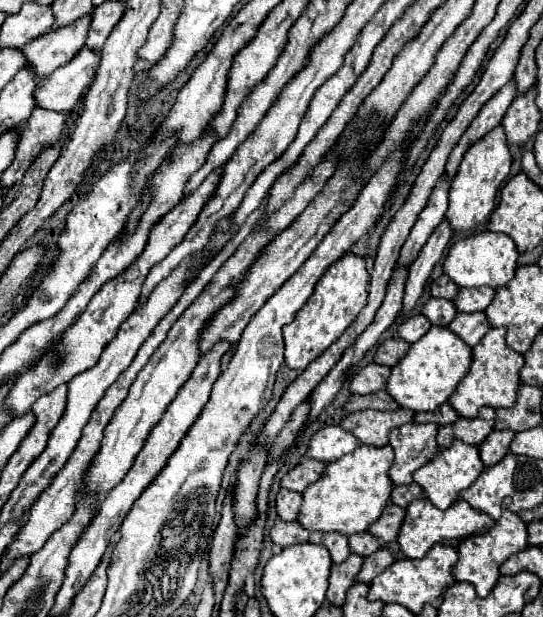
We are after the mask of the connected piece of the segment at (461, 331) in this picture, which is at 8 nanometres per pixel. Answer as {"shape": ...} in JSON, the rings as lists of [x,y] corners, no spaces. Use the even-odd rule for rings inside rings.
{"shape":[[[457,313],[451,325],[447,325],[457,337],[461,337],[469,347],[475,347],[481,337],[491,329],[487,325],[485,313]]]}

